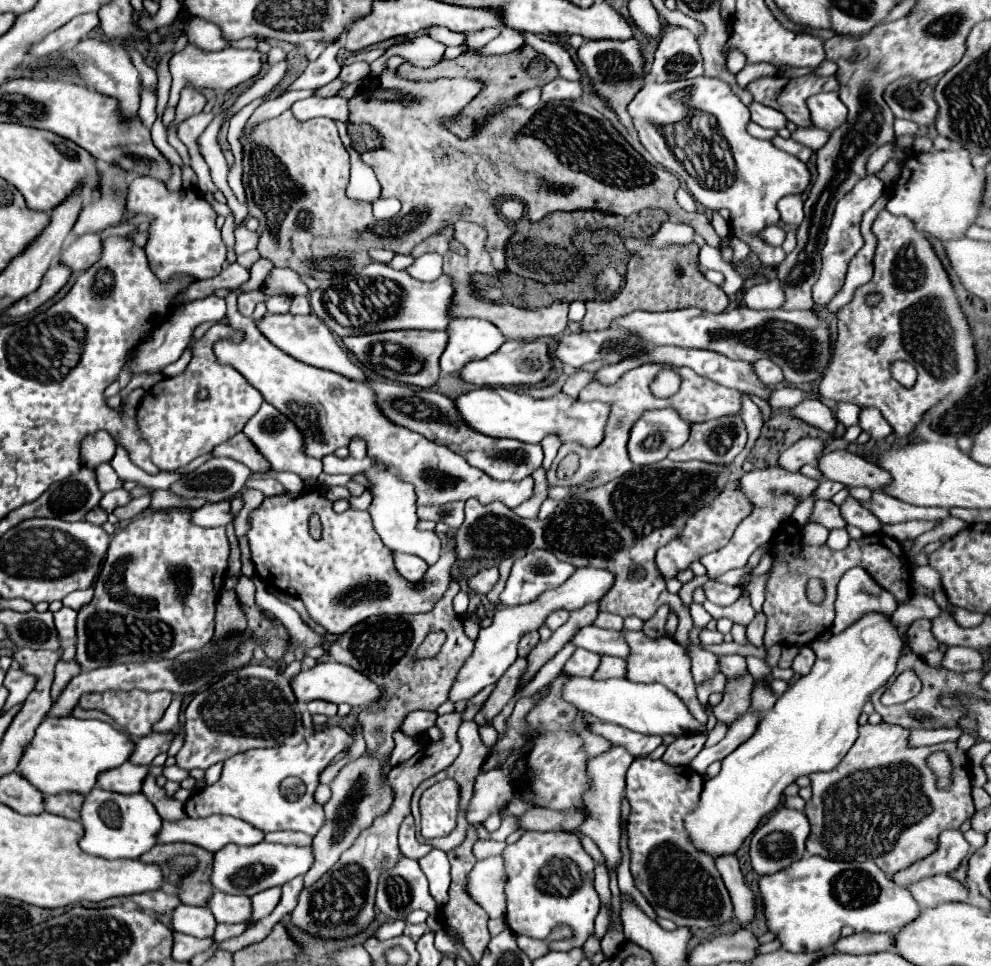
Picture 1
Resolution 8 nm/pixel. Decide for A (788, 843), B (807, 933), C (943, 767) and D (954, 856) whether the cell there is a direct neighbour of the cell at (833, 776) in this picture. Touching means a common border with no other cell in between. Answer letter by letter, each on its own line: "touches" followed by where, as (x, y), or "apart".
A: touches (809, 832)
B: touches (851, 861)
C: touches (934, 771)
D: touches (928, 855)

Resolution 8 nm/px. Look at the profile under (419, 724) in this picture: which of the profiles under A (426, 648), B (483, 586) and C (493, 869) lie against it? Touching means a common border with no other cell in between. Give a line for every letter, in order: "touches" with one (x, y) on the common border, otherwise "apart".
A: apart
B: apart
C: apart

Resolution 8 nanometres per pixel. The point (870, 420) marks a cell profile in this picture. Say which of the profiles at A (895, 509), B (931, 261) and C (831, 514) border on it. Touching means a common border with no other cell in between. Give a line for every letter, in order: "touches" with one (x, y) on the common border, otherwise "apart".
A: apart
B: touches (882, 414)
C: apart

